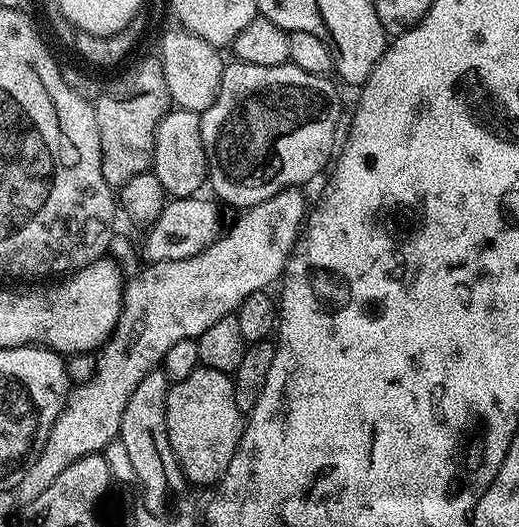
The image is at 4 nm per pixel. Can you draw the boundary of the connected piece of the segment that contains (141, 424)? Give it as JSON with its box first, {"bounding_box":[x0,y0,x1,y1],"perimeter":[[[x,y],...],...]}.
{"bounding_box":[118,368,183,502],"perimeter":[[[161,368],[144,376],[144,380],[136,384],[136,392],[132,392],[124,408],[124,416],[118,429],[120,439],[128,450],[137,483],[142,484],[147,496],[154,502],[164,501],[169,496],[174,482],[183,481],[182,469],[168,444],[166,431],[166,397],[171,385],[170,379],[166,377],[166,371]]]}

